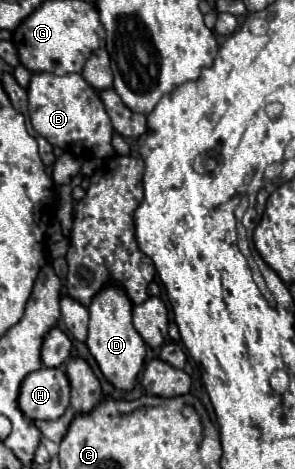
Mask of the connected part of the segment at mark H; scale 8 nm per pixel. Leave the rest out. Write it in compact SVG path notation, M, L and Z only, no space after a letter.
M62 368L30 372L18 392L18 408L30 420L56 420L70 404L70 386Z

